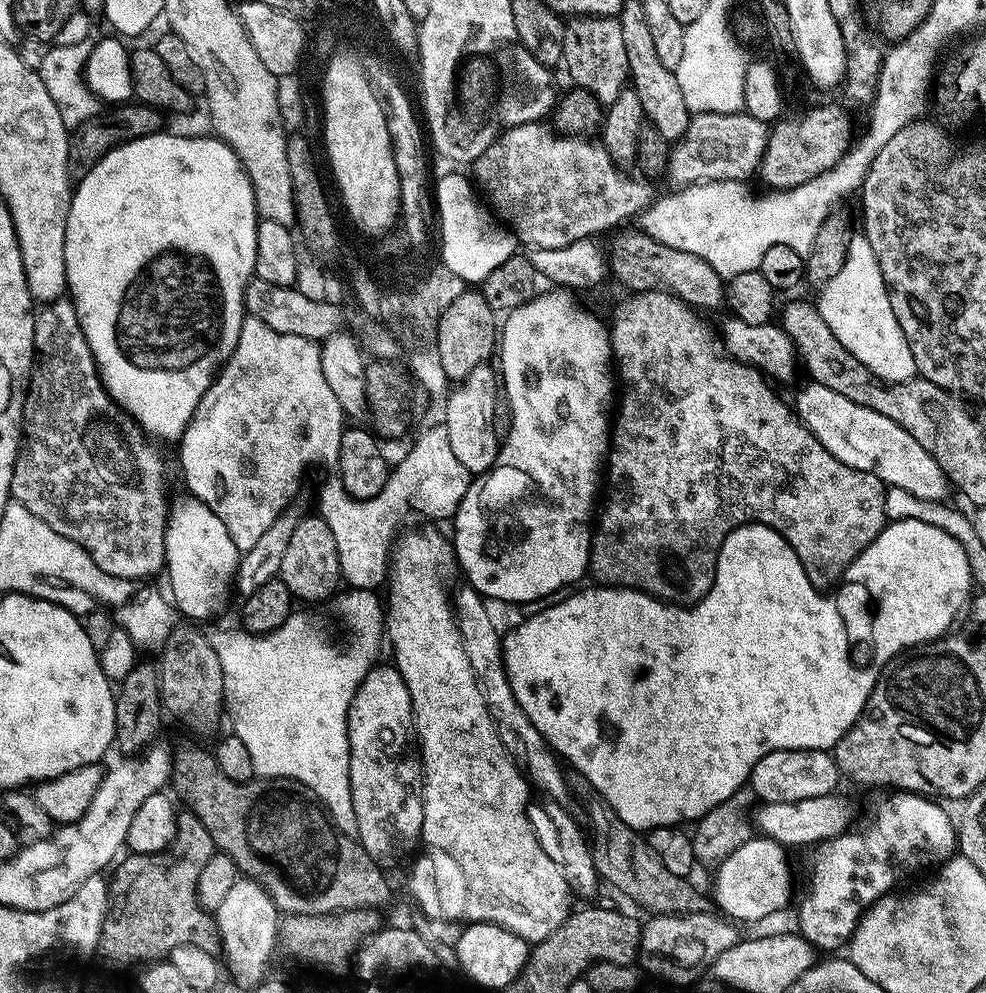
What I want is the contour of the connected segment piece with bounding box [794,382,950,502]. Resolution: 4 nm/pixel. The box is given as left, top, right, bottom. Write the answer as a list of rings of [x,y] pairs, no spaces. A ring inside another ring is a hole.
[[[808,382],[797,394],[796,404],[794,400],[794,411],[814,434],[814,438],[818,438],[818,442],[822,442],[822,446],[826,446],[826,450],[830,450],[830,454],[834,454],[834,458],[838,458],[846,466],[874,474],[888,488],[900,488],[903,492],[914,494],[914,498],[933,502],[948,500],[950,485],[938,462],[934,462],[934,458],[930,458],[930,454],[926,454],[926,450],[922,450],[922,446],[918,446],[918,442],[914,442],[914,438],[910,438],[910,434],[906,434],[906,430],[902,430],[898,422],[890,422],[890,418],[878,414],[878,410],[858,406],[858,402],[850,402],[850,398],[842,398],[838,390],[830,390],[821,384]]]

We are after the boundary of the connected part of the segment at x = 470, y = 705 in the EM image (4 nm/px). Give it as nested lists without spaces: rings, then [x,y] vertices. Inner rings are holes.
[[[428,527],[432,528],[412,528],[397,535],[386,579],[386,640],[392,643],[394,666],[406,682],[406,690],[410,690],[412,722],[424,770],[424,817],[420,835],[425,845],[428,843],[437,853],[445,852],[456,863],[464,879],[464,912],[469,921],[497,924],[529,942],[544,940],[570,915],[570,889],[561,865],[552,852],[548,853],[536,841],[528,825],[530,785],[504,751],[463,650],[453,601],[450,592],[444,589],[444,583],[452,576],[452,568],[454,572],[457,567],[455,551],[449,537],[436,529],[439,527]]]

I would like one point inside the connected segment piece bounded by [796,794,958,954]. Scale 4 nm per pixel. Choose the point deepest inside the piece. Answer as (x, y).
(907, 832)

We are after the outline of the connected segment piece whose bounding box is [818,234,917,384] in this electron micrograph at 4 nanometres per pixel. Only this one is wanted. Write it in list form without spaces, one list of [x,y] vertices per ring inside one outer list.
[[[862,234],[849,239],[848,251],[838,274],[830,278],[819,296],[820,313],[826,326],[834,330],[834,338],[838,338],[838,342],[878,379],[886,384],[901,384],[917,375],[914,354],[910,354],[902,326],[898,326],[898,318],[894,318],[878,258],[874,258],[874,250],[870,250],[870,242]]]

